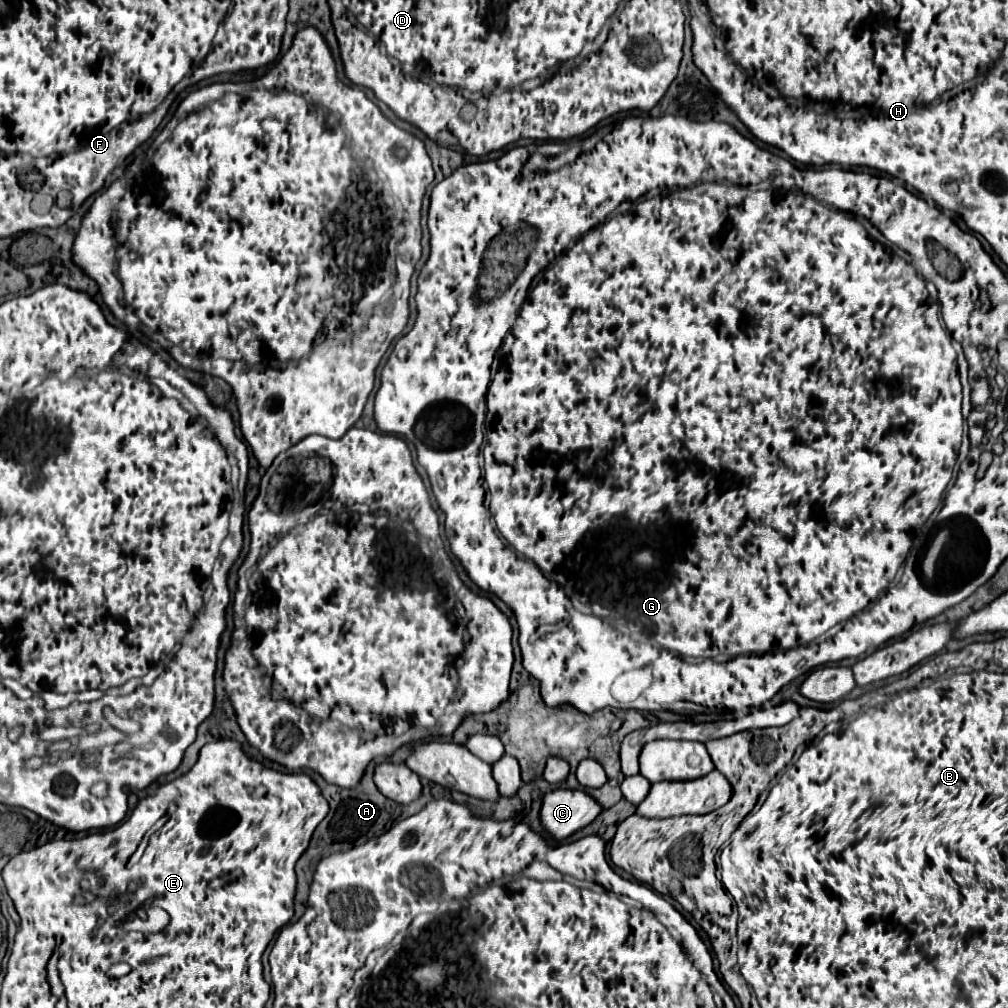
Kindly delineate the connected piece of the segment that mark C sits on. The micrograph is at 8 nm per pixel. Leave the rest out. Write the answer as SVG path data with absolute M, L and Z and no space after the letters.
M561 787L543 795L539 819L547 833L555 839L565 839L589 825L601 811L601 805L585 791Z

